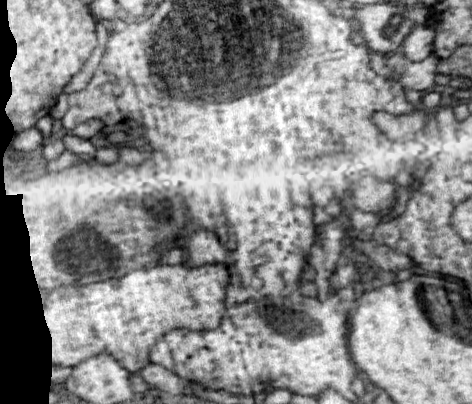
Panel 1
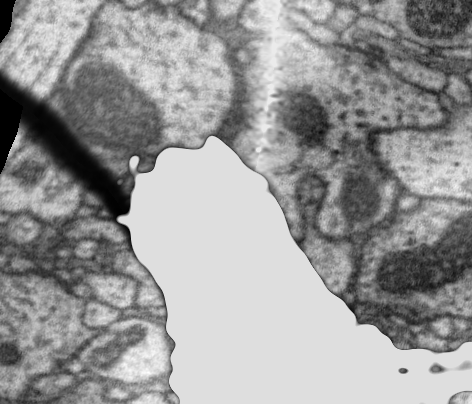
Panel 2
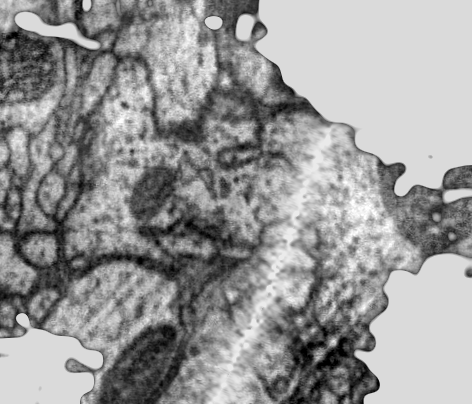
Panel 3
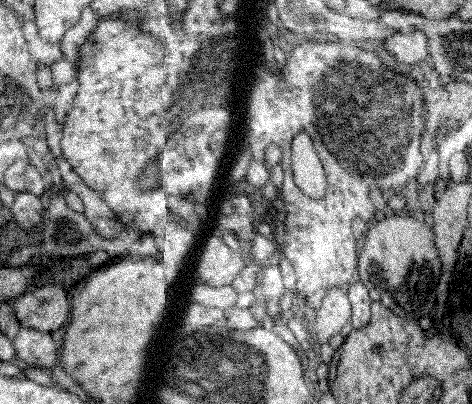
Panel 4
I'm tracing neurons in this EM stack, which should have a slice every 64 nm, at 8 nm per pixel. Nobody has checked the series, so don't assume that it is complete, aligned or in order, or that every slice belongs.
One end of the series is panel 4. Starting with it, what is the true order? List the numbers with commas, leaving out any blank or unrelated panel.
4, 2, 3, 1

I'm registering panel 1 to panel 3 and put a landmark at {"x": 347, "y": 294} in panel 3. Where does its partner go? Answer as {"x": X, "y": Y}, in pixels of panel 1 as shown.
{"x": 354, "y": 121}

